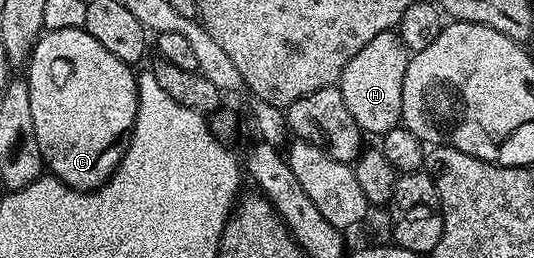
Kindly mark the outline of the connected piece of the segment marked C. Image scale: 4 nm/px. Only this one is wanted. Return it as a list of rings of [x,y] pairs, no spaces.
[[[82,27],[46,32],[35,43],[25,67],[33,129],[37,133],[37,145],[41,149],[46,170],[65,185],[78,191],[93,191],[106,183],[119,167],[125,150],[123,142],[135,126],[139,104],[137,75],[131,71],[134,71],[132,64],[113,57],[113,53],[109,53],[109,49],[105,49],[97,37]]]

